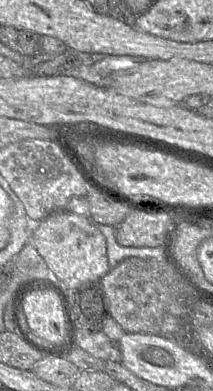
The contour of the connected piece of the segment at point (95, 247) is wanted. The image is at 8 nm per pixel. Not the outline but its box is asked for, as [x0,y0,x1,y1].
[31,210,109,294]

